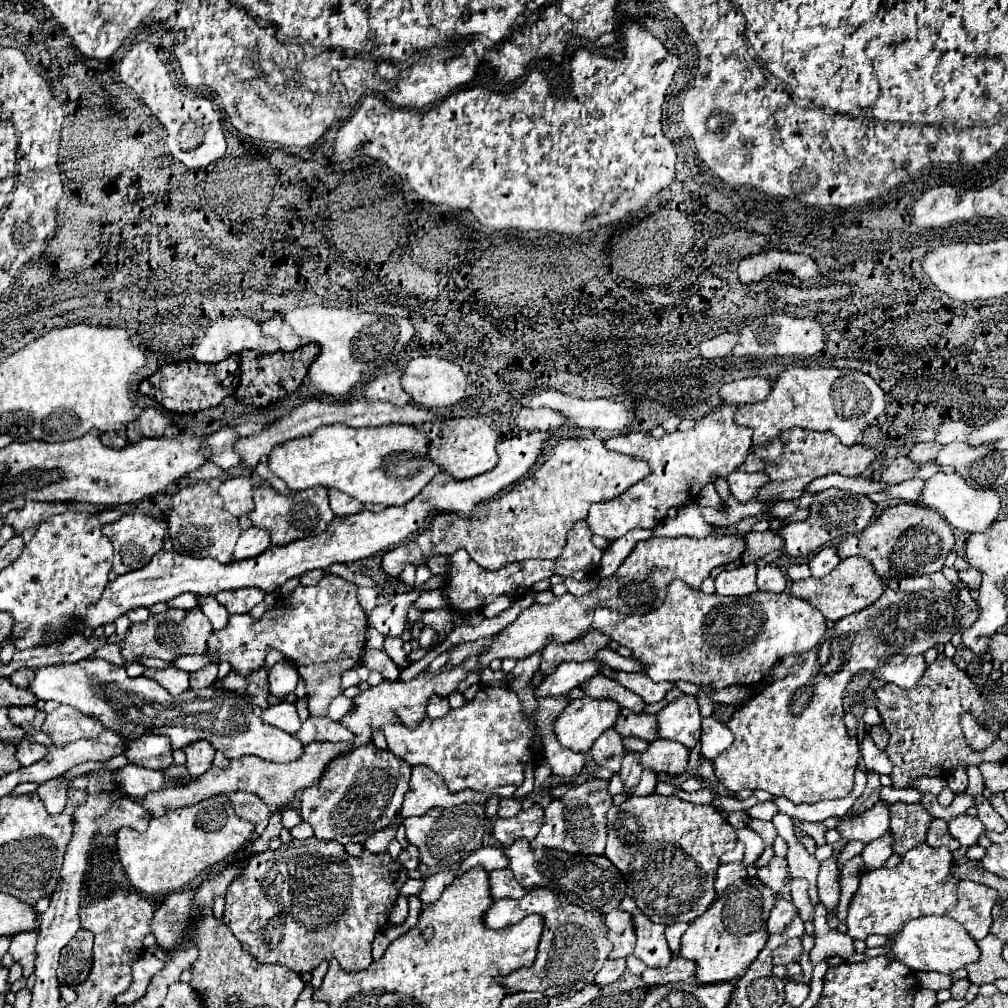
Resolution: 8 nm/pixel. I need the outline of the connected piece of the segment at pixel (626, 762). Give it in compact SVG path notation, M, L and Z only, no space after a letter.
M629 752L629 756L623 756L623 766L619 770L619 776L623 780L623 786L625 786L625 796L629 796L631 788L635 788L639 784L639 776L641 776L643 768L637 760L637 756L633 752Z

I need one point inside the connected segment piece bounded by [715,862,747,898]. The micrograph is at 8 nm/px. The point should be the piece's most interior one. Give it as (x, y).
(727, 874)

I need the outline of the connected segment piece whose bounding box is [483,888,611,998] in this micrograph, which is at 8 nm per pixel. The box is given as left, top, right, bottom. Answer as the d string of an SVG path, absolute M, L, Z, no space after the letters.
M533 888L523 898L499 898L483 914L483 924L491 930L501 930L517 924L529 914L539 914L543 918L543 934L539 940L537 958L531 966L519 968L509 976L497 976L495 982L505 986L507 992L533 990L545 996L573 996L585 984L593 982L595 974L601 970L603 962L609 958L611 944L605 936L605 924L601 914L583 910L565 900L565 896L549 888Z

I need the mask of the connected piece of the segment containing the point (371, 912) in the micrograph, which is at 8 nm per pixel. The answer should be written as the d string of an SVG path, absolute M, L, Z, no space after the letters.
M313 836L279 850L255 854L247 862L243 876L233 880L225 894L223 924L261 964L281 964L303 974L313 972L323 960L337 960L345 972L359 972L373 962L371 942L375 934L389 924L389 912L405 880L405 868L393 860L387 850L379 854L365 852L355 858L349 856L341 844L333 840L317 840Z

